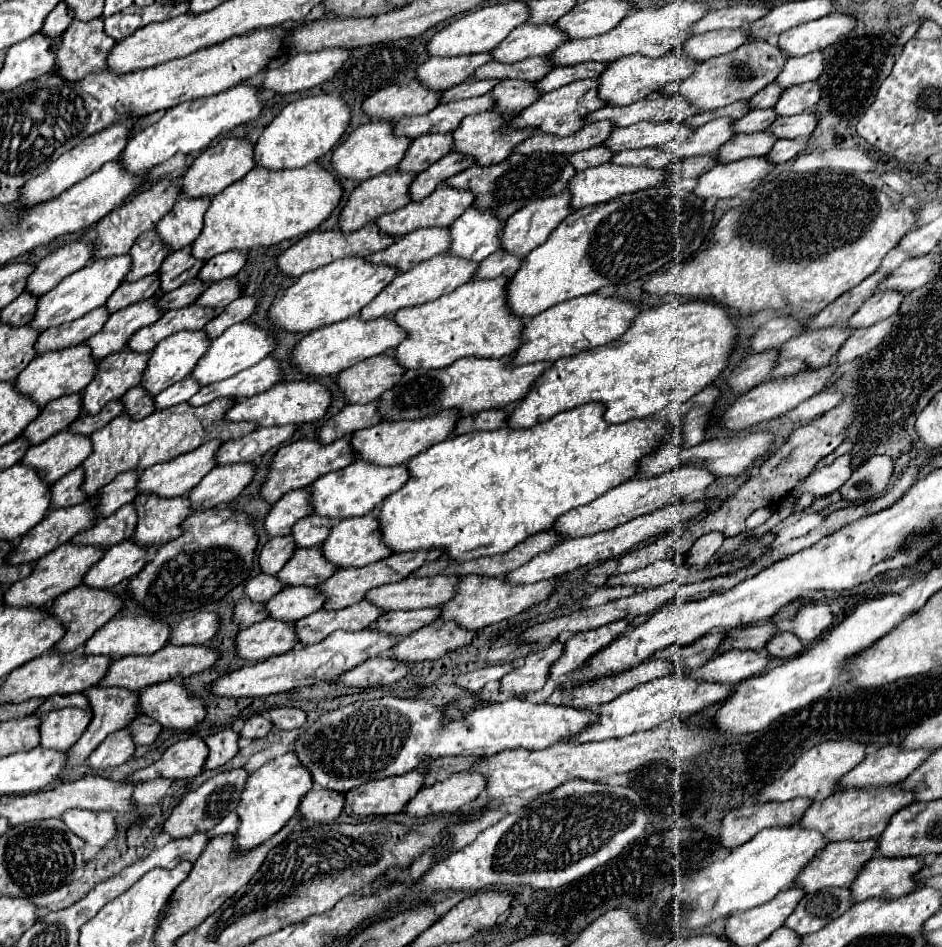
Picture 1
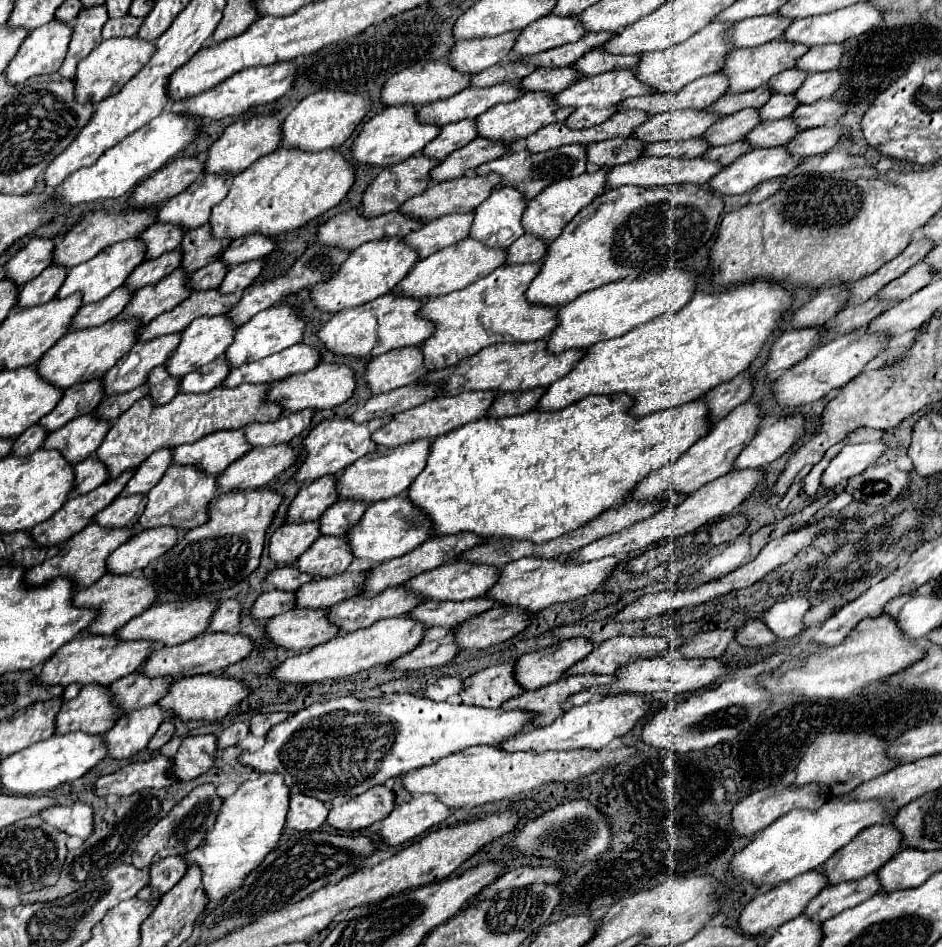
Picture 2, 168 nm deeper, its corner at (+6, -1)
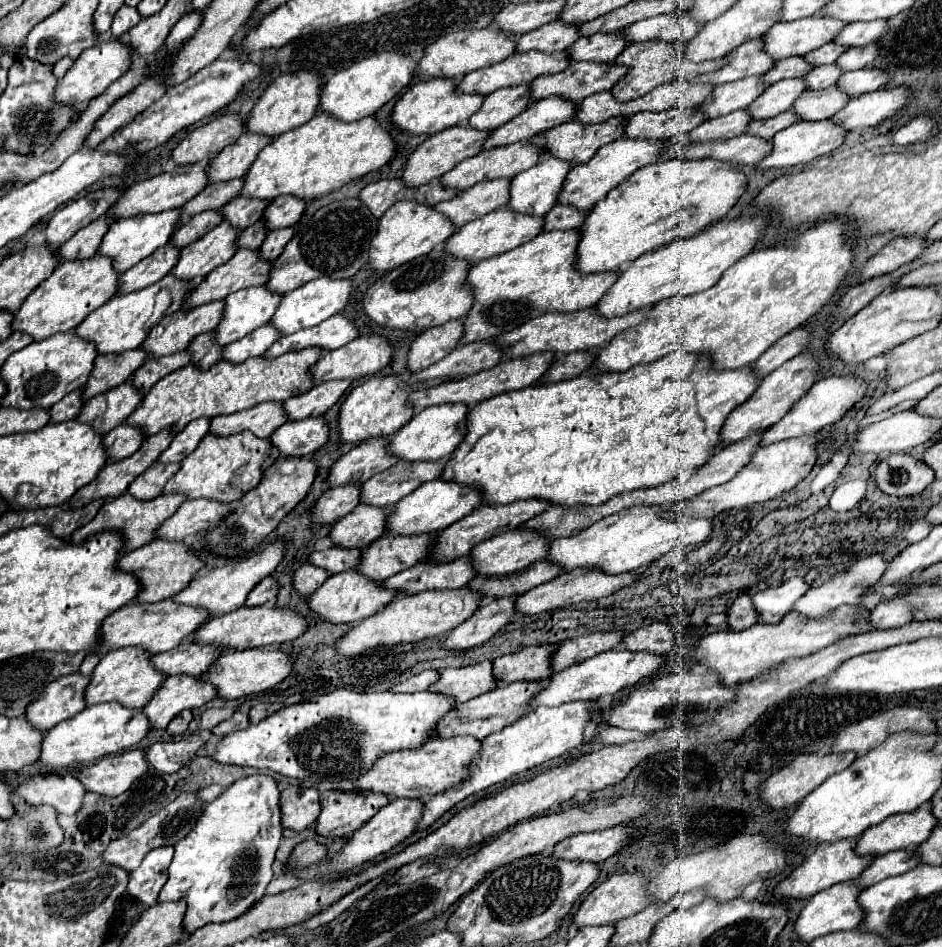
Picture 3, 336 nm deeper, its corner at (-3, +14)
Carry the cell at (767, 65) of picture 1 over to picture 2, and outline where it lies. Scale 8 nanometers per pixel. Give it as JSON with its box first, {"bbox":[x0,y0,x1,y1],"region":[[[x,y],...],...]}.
{"bbox":[717,40,807,94],"region":[[[773,40],[763,46],[755,46],[755,48],[731,50],[725,56],[725,64],[717,74],[727,76],[727,80],[729,80],[727,94],[741,94],[741,92],[755,90],[755,88],[767,84],[767,80],[771,76],[775,76],[787,68],[793,68],[797,62],[797,56],[803,56],[805,52],[807,52],[807,48],[803,44],[793,44],[793,42],[785,42],[785,40]]]}

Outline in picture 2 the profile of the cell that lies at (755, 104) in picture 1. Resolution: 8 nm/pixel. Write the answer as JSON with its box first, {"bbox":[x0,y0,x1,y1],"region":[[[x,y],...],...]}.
{"bbox":[769,68,805,94],"region":[[[791,68],[791,70],[785,70],[785,72],[779,72],[777,76],[773,76],[769,80],[769,88],[773,94],[793,94],[801,82],[805,80],[805,72],[797,70],[797,68]]]}

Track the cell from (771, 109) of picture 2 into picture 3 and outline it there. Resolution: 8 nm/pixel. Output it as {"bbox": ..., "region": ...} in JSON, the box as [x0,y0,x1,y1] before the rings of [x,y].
{"bbox":[804,63,844,89],"region":[[[832,63],[832,65],[820,65],[820,67],[816,67],[804,79],[808,83],[808,89],[826,89],[830,85],[836,85],[836,81],[838,81],[838,77],[842,73],[844,71],[838,69],[836,63]]]}

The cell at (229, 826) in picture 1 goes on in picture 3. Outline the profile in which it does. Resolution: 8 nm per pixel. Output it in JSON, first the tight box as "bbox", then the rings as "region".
{"bbox":[128,845,174,905],"region":[[[164,845],[146,855],[146,859],[136,867],[136,871],[130,871],[130,881],[128,881],[128,893],[136,899],[140,899],[146,905],[156,905],[158,893],[162,885],[166,883],[166,871],[172,861],[174,847]]]}

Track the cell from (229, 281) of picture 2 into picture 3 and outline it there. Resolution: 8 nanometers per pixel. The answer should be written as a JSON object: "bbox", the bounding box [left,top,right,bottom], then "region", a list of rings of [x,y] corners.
{"bbox":[260,227,294,261],"region":[[[292,227],[270,231],[268,237],[266,237],[266,241],[264,241],[262,247],[260,247],[262,257],[264,257],[264,259],[270,259],[270,261],[274,261],[276,257],[280,257],[280,253],[282,253],[284,247],[286,247],[286,243],[292,239],[292,233],[294,233]]]}

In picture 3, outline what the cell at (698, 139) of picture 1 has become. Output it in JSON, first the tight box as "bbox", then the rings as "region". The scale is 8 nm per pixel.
{"bbox":[750,77,806,119],"region":[[[802,77],[796,79],[784,79],[774,85],[770,85],[750,107],[752,119],[766,119],[776,117],[778,113],[788,111],[794,101],[800,97],[800,93],[806,91],[806,81]]]}

